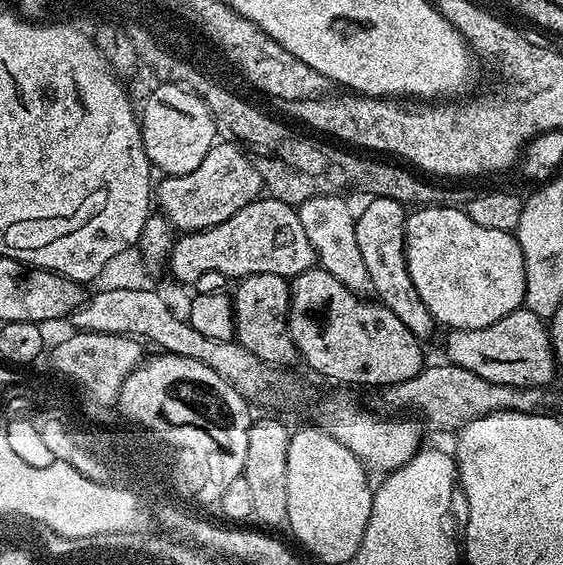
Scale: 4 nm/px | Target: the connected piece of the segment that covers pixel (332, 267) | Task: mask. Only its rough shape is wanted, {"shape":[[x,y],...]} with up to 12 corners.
{"shape":[[341,195],[296,205],[319,266],[364,296],[373,286]]}

